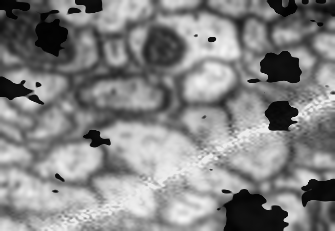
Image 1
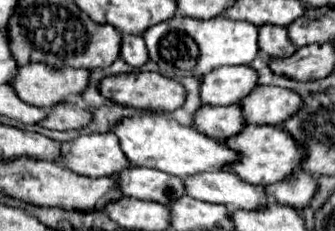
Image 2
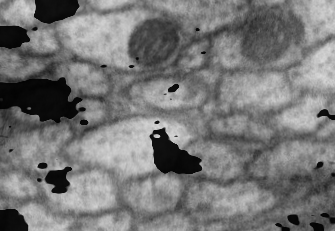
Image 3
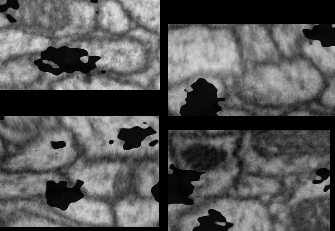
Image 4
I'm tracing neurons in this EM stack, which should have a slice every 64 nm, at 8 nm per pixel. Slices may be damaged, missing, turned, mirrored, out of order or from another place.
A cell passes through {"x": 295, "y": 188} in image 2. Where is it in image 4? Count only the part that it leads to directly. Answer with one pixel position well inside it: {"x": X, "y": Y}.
{"x": 249, "y": 186}

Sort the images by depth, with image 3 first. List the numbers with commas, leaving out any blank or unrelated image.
3, 2, 1, 4

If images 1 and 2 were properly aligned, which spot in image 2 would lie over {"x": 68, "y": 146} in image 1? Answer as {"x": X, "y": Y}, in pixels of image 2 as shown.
{"x": 76, "y": 135}

